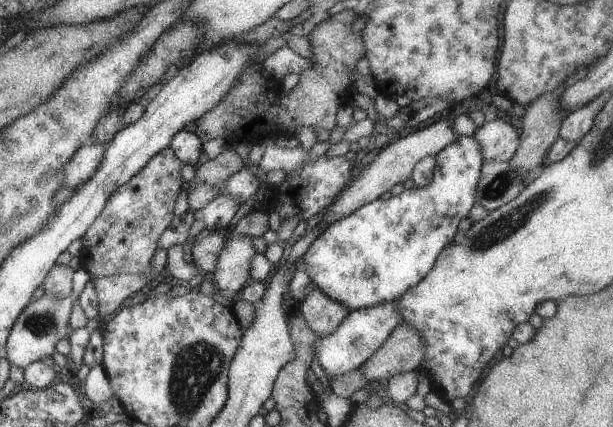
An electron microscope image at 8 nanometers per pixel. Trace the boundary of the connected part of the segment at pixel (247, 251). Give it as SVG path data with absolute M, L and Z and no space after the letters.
M241 234L239 236L230 236L226 239L226 246L224 246L224 250L220 250L220 256L218 256L216 270L211 275L215 283L215 288L219 290L226 300L232 299L238 290L242 290L251 281L250 262L252 262L255 254L256 251L252 243L252 236Z

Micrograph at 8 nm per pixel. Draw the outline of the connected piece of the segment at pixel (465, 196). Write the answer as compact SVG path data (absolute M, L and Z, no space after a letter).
M474 135L461 136L436 155L434 176L428 186L415 186L398 196L392 195L388 200L377 198L340 218L338 222L332 222L302 256L306 272L313 283L311 287L320 288L328 298L344 304L351 311L400 298L432 270L438 254L456 236L460 220L468 217L470 208L477 202L478 178L484 161L480 144Z

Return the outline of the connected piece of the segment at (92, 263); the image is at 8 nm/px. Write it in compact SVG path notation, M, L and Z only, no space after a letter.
M164 148L150 162L108 198L104 210L83 234L83 249L79 256L81 268L91 276L121 274L152 274L152 259L158 248L158 238L174 218L176 198L184 180L182 162L174 150Z

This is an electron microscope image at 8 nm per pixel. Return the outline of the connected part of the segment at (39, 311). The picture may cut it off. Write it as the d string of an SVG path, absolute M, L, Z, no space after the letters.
M46 292L39 299L29 302L28 306L24 306L24 310L16 318L7 338L8 362L12 366L25 369L28 364L40 361L43 356L53 356L58 341L69 336L69 332L72 330L69 322L73 306L74 296L72 294L64 300L58 300Z

